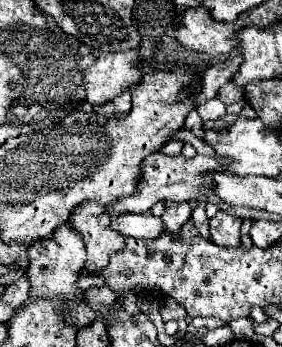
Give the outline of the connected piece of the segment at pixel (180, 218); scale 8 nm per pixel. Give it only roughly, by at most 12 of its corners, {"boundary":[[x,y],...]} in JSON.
{"boundary":[[166,201],[164,229],[178,233],[190,219],[192,201]]}

